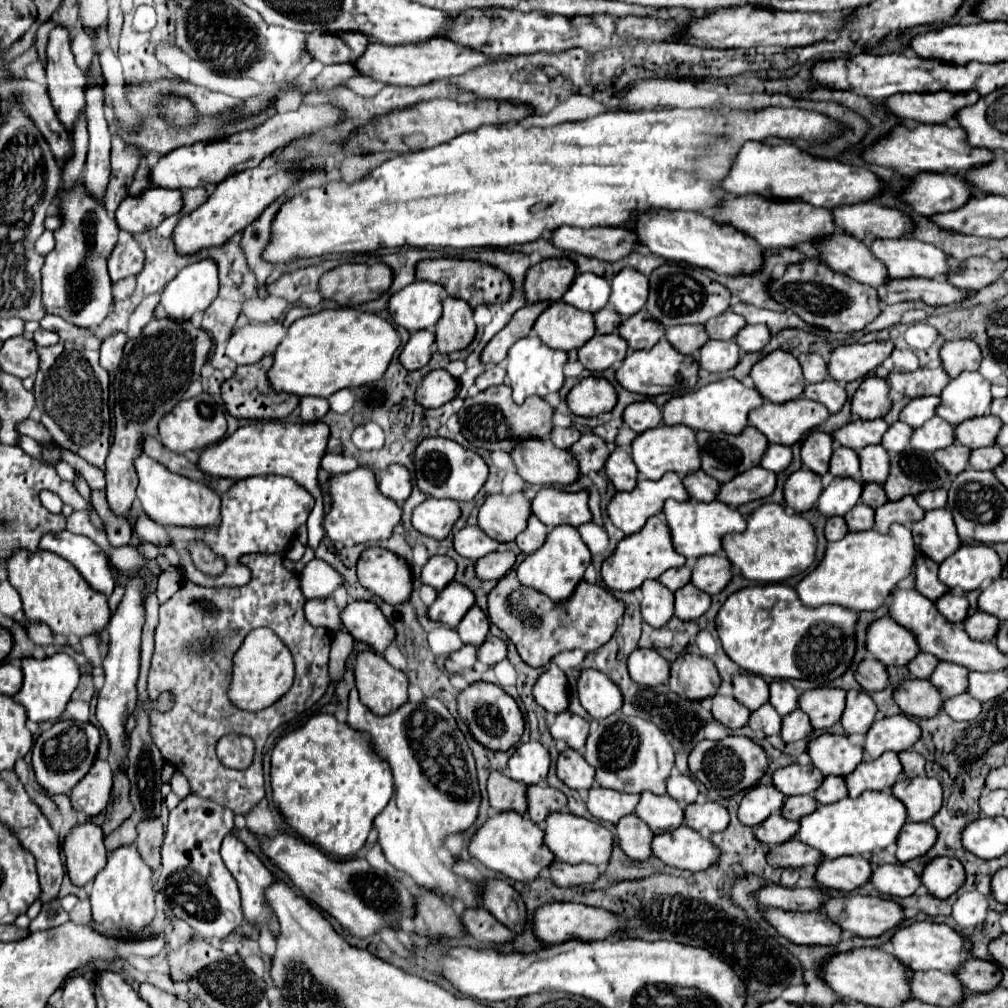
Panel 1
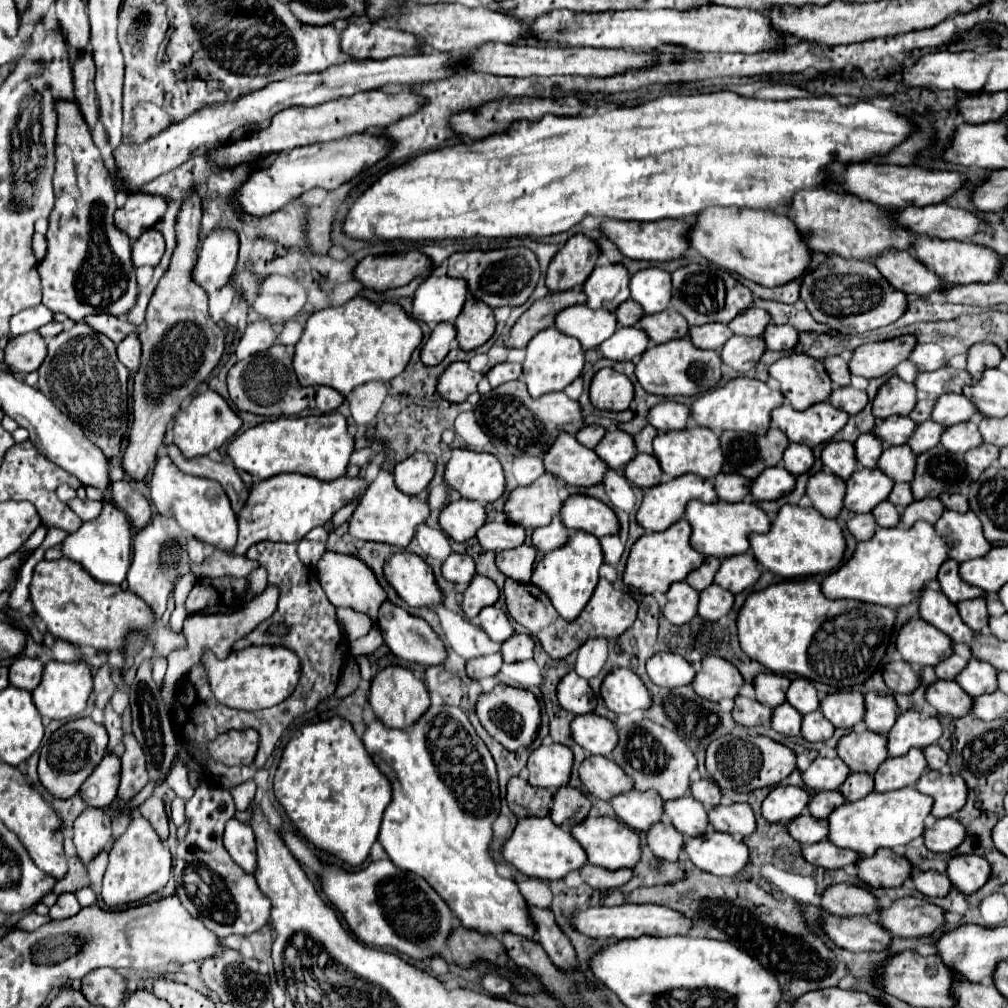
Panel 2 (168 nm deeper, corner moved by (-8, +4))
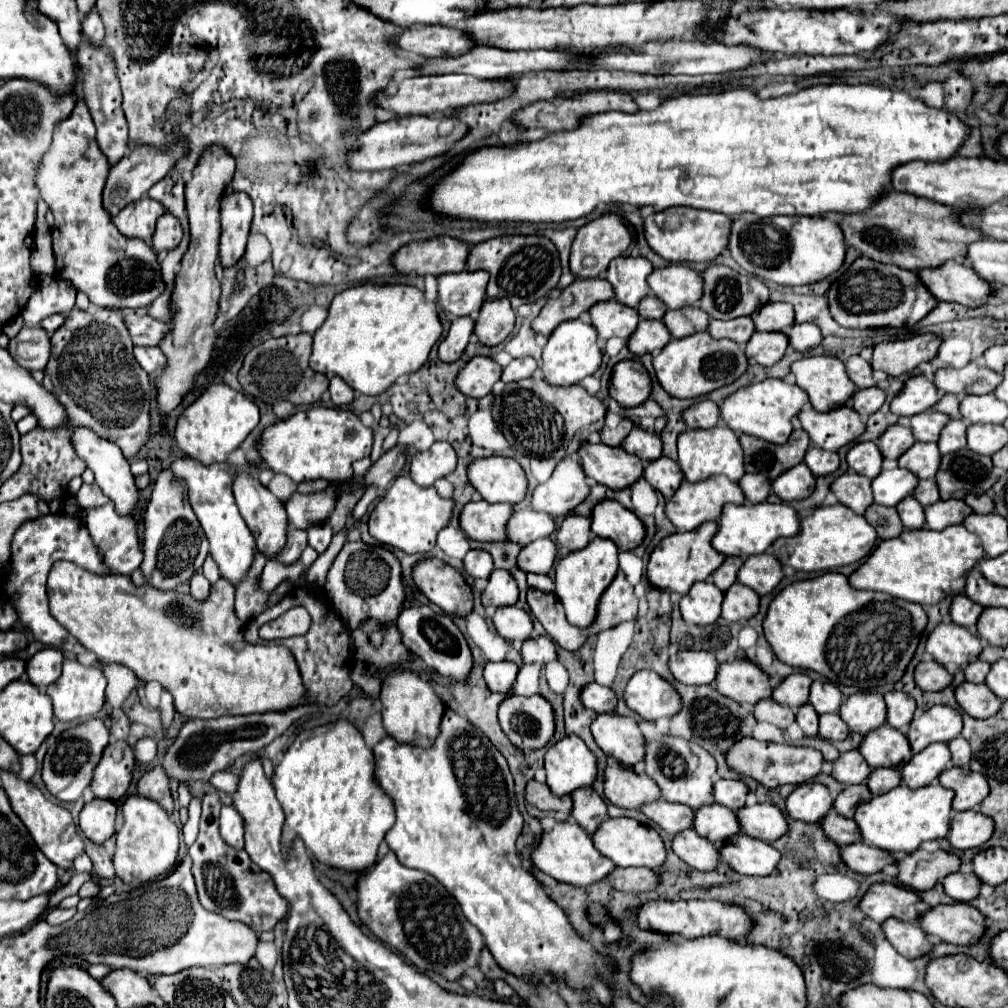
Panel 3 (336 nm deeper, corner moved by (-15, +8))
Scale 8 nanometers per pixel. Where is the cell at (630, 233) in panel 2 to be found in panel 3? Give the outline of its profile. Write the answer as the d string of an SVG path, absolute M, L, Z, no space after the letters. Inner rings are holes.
M666 208L644 220L646 240L668 262L710 262L720 256L730 238L732 216L698 208Z

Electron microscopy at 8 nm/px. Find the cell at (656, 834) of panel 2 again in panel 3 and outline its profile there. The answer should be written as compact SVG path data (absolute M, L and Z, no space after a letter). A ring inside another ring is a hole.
M692 828L674 836L672 848L688 866L700 872L712 872L720 864L720 850L710 840L698 836Z

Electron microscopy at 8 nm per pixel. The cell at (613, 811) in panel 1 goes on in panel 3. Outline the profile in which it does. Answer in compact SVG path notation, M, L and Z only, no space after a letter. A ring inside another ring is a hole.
M656 800L652 804L646 804L642 810L650 820L654 820L662 830L666 830L670 836L680 834L682 830L692 828L694 824L694 810L684 804L672 804L666 800Z

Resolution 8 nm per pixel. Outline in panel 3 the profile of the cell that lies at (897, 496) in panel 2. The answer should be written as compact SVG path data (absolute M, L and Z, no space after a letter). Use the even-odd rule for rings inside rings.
M920 480L920 488L916 488L914 496L916 496L916 500L920 500L920 504L924 504L924 506L936 504L936 502L940 500L940 492L938 492L936 480Z

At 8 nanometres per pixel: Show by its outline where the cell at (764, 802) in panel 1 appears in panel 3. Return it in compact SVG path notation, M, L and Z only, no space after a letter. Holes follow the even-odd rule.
M806 782L798 786L786 798L786 810L790 818L804 820L804 822L822 822L824 816L832 810L832 796L830 790L816 782Z

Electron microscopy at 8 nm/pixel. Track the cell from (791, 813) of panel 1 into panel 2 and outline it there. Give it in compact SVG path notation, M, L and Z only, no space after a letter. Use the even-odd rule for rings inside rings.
M817 792L811 796L807 810L813 818L827 818L829 812L833 812L833 808L837 808L841 802L845 802L845 798L839 792Z

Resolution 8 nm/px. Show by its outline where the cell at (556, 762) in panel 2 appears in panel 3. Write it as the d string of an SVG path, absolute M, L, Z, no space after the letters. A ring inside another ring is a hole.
M566 736L546 752L548 786L556 796L572 794L578 788L592 786L598 778L596 756L578 736Z

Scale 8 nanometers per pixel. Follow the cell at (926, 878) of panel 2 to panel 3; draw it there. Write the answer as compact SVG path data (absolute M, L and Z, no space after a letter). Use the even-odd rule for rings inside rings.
M956 872L952 876L946 876L942 880L942 886L948 896L952 896L956 902L972 902L980 894L982 882L976 874L962 874Z

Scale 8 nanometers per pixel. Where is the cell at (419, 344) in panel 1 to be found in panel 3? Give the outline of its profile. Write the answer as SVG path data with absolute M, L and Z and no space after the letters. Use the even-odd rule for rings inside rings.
M456 318L450 326L448 336L438 346L438 356L442 360L456 362L464 354L472 332L474 332L474 320L472 318Z

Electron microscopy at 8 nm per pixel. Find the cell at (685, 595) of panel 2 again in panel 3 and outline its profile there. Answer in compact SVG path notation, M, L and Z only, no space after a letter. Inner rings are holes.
M700 582L680 600L682 618L688 624L710 626L720 618L724 592L712 582Z

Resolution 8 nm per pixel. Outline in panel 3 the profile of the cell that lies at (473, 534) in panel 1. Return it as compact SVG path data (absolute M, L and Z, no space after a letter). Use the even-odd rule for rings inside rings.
M524 508L516 510L512 520L508 522L508 538L520 546L526 546L538 538L552 536L556 528L556 518L552 518L550 514Z

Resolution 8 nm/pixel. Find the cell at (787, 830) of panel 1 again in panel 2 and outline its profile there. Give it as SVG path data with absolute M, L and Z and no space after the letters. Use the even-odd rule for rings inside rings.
M803 812L797 818L793 818L791 822L787 822L785 830L791 834L793 840L797 840L801 844L821 842L829 832L827 830L827 820L817 820L809 812Z

